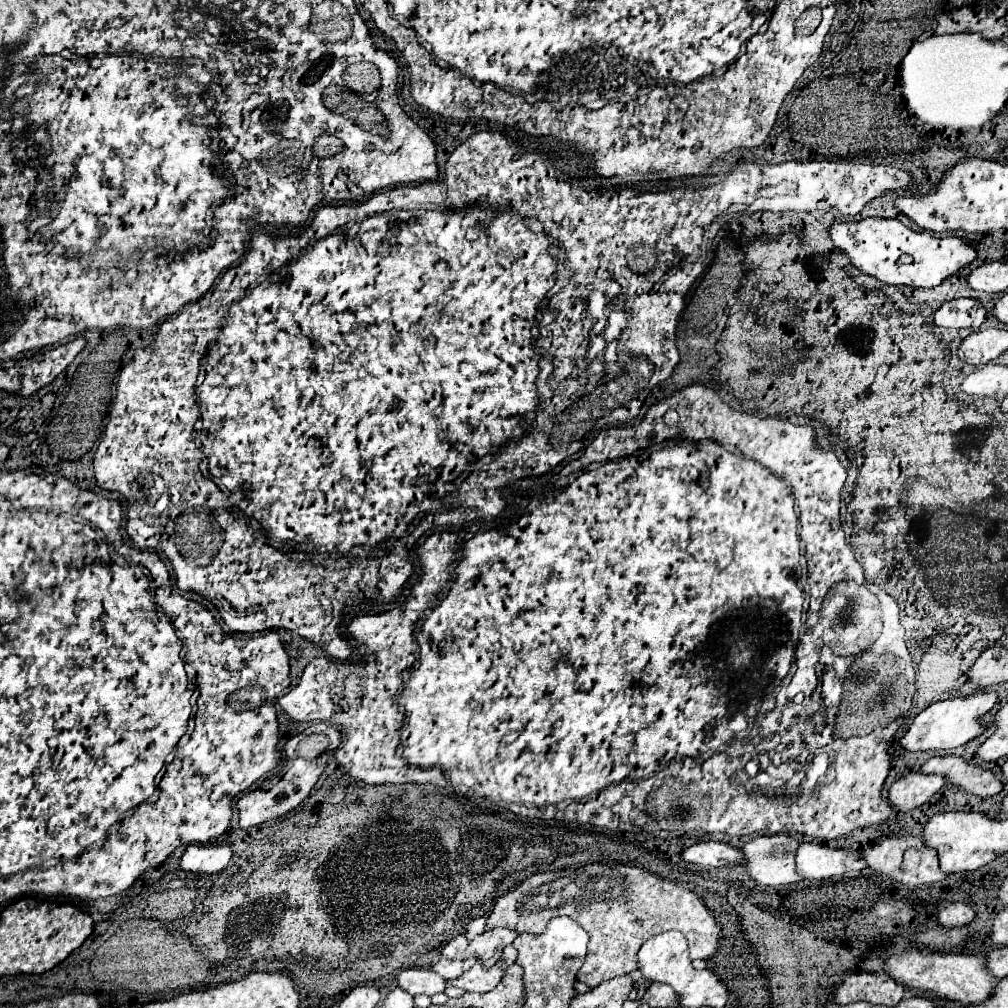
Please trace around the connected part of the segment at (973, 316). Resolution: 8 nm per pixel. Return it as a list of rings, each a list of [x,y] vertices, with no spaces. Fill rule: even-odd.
[[[958,298],[944,302],[934,312],[934,324],[946,328],[978,328],[986,318],[984,306],[974,298]]]

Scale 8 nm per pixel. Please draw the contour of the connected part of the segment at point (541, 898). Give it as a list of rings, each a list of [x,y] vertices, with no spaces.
[[[584,864],[578,868],[538,872],[494,904],[486,930],[508,928],[538,936],[554,916],[570,916],[590,936],[590,952],[576,976],[588,988],[636,970],[636,952],[656,934],[680,930],[690,942],[690,958],[706,960],[716,952],[721,932],[694,892],[626,864]]]

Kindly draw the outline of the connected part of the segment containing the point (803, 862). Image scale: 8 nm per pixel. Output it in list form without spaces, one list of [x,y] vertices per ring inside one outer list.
[[[800,844],[796,850],[796,872],[806,880],[840,876],[850,870],[862,870],[866,864],[860,856],[818,844]]]

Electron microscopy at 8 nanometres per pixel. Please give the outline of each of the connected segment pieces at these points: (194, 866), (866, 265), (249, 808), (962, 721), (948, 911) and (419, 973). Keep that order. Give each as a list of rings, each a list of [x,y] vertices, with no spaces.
[[[188,846],[180,858],[180,870],[196,874],[216,874],[226,868],[232,858],[228,846]]]
[[[836,218],[828,234],[834,246],[844,252],[858,270],[886,284],[934,288],[976,258],[976,250],[962,238],[938,238],[926,232],[914,232],[896,218],[864,218],[860,222]]]
[[[320,754],[318,758],[314,760],[302,760],[302,758],[290,758],[288,764],[288,772],[280,778],[280,782],[276,786],[272,786],[270,790],[252,790],[248,794],[244,794],[242,798],[238,798],[236,806],[238,806],[238,812],[240,812],[240,822],[238,826],[240,828],[252,828],[256,824],[262,824],[266,820],[274,820],[274,818],[280,818],[284,816],[286,812],[294,810],[312,790],[312,786],[316,784],[320,772],[326,768],[326,760],[328,760],[328,754]]]
[[[980,692],[968,698],[952,698],[952,700],[934,702],[914,718],[914,722],[910,724],[910,728],[898,742],[908,752],[926,752],[926,750],[940,752],[940,750],[958,748],[966,744],[968,740],[976,738],[984,730],[978,718],[986,714],[996,702],[998,702],[996,692]]]
[[[960,902],[946,906],[946,908],[940,910],[940,914],[938,914],[938,922],[940,922],[942,926],[946,926],[946,928],[966,926],[966,924],[970,924],[972,920],[974,920],[974,910],[972,910],[970,906],[966,906],[966,904],[960,904]]]
[[[424,968],[424,970],[404,970],[398,974],[396,984],[404,990],[408,990],[412,996],[416,994],[436,994],[444,990],[444,978],[436,972]]]

